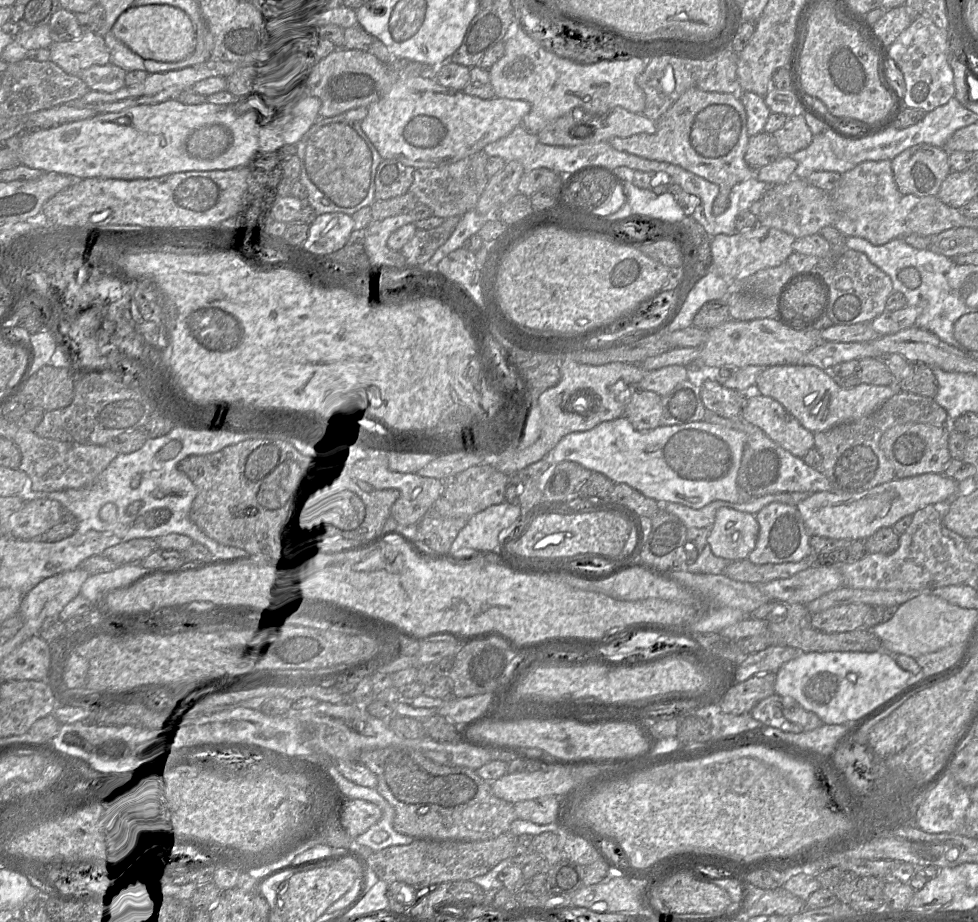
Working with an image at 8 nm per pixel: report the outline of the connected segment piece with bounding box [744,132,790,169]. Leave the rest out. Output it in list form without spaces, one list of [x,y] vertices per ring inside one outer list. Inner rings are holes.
[[[761,132],[749,137],[744,159],[750,168],[760,169],[786,156],[790,155],[782,154],[772,134]]]

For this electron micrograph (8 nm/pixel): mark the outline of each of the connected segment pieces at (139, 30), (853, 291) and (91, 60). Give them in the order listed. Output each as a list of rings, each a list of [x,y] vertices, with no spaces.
[[[168,4],[131,6],[117,17],[111,31],[145,59],[182,60],[193,53],[197,44],[196,30],[188,14]]]
[[[845,250],[822,276],[829,296],[826,313],[834,325],[871,322],[885,311],[887,298],[893,292],[889,276],[873,265],[864,253],[855,250]]]
[[[84,31],[78,39],[52,42],[51,59],[72,74],[82,72],[92,65],[110,62],[105,39],[95,31]]]

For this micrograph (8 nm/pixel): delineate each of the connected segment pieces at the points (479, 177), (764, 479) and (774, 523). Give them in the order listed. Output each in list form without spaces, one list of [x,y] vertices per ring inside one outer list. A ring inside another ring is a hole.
[[[482,150],[459,161],[436,168],[416,168],[409,192],[415,195],[419,203],[428,206],[434,216],[448,218],[462,216],[475,209],[489,177],[486,174],[488,155]]]
[[[706,410],[705,422],[723,426],[728,429],[743,432],[746,435],[746,443],[738,472],[738,486],[752,498],[777,493],[816,493],[831,492],[832,487],[823,473],[817,472],[805,464],[801,458],[773,442],[758,427],[750,424],[742,417],[723,418]]]
[[[771,503],[761,509],[755,518],[759,532],[756,546],[747,557],[750,562],[754,564],[798,562],[811,552],[808,532],[796,506]]]

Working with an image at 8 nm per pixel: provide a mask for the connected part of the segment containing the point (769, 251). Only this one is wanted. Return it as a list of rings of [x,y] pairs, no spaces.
[[[756,225],[733,235],[718,234],[711,241],[713,265],[726,281],[740,280],[760,270],[786,262],[793,253],[792,244],[795,240],[796,238],[790,234],[762,225]]]

